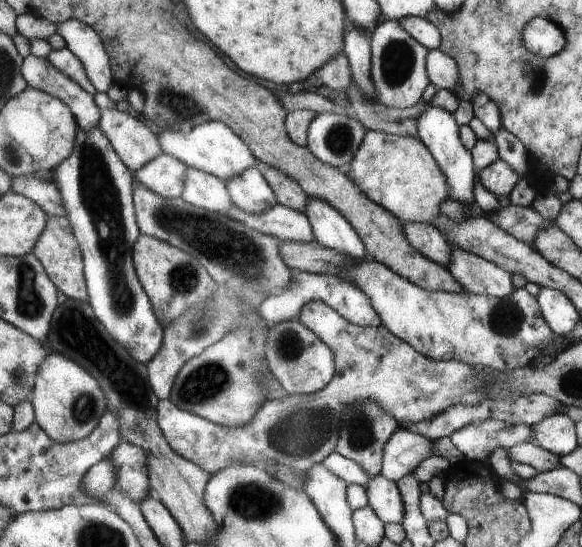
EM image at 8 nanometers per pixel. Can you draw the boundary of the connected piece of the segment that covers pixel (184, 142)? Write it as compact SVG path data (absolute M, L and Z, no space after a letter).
M208 121L191 128L189 133L181 133L180 129L163 129L159 133L163 153L179 158L187 166L215 175L227 181L245 169L261 168L264 164L254 156L250 146L230 126L218 121Z

